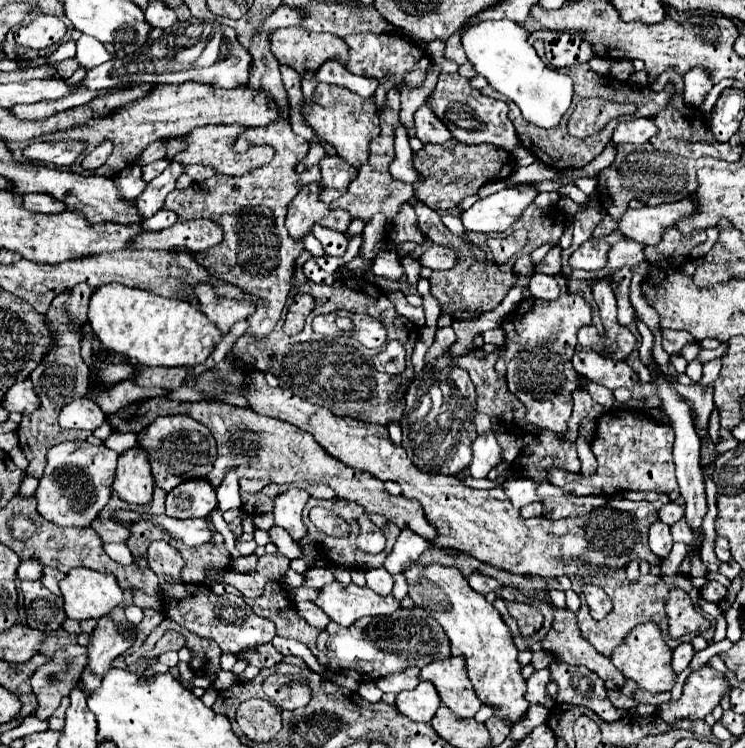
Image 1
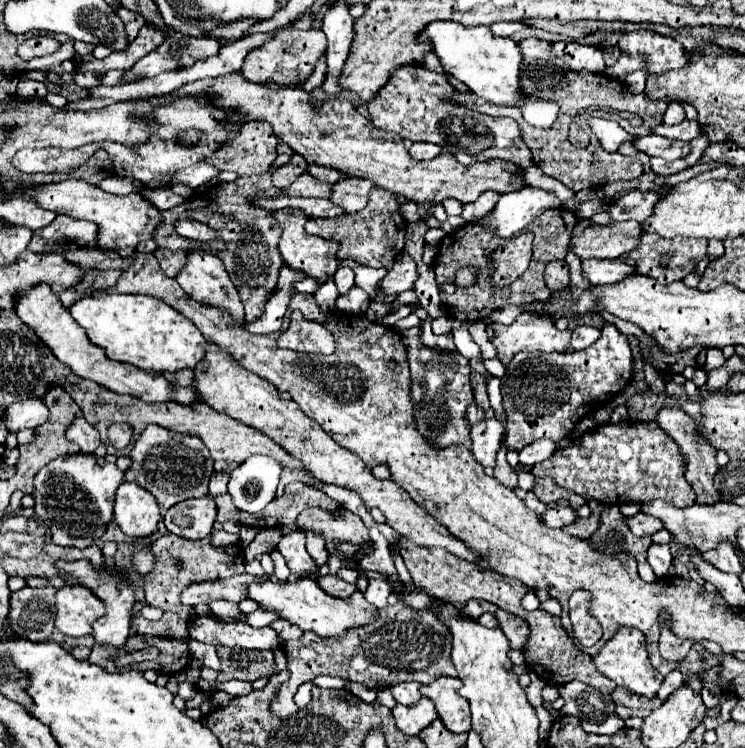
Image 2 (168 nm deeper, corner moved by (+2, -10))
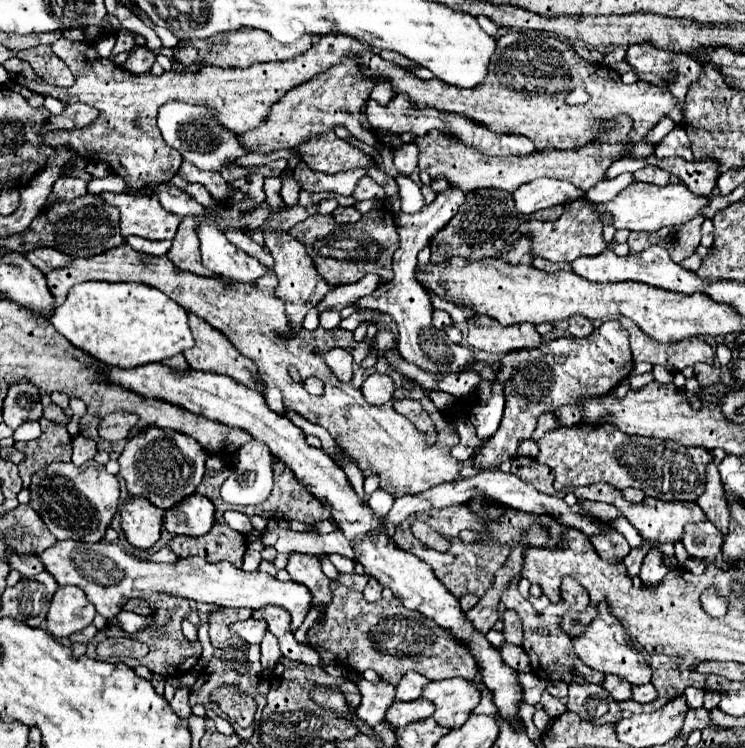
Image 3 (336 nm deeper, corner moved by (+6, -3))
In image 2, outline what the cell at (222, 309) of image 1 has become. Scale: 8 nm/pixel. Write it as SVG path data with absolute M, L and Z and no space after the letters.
M187 251L187 263L175 279L191 299L215 307L225 307L235 321L245 321L239 293L219 257L205 251Z

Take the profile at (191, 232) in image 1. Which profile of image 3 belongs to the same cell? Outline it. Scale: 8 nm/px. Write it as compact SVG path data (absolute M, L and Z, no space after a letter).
M39 248L39 250L33 250L27 254L27 258L31 260L31 264L35 264L41 272L51 272L55 268L65 268L73 262L73 256L69 254L63 254L55 248Z

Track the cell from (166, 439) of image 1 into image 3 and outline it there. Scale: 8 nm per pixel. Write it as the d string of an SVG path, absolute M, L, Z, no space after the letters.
M149 426L125 444L125 450L119 456L119 476L127 482L131 496L145 496L157 508L167 510L173 504L179 504L185 496L195 494L205 474L205 460L207 452L203 452L199 442L191 436Z

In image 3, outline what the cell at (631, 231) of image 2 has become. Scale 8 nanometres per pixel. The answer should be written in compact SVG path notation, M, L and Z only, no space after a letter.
M587 198L575 200L565 204L565 210L561 214L559 220L555 222L542 222L540 220L529 220L520 225L519 228L509 238L507 238L507 246L513 244L521 234L526 234L533 238L533 254L547 258L551 262L573 262L579 256L597 256L601 254L607 244L601 236L601 222L597 218L597 212L593 208L593 204Z

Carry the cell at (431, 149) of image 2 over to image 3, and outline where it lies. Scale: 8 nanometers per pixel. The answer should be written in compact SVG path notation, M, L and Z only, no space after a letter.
M409 142L409 144L395 150L395 166L405 176L415 172L417 158L419 158L419 146L415 142Z

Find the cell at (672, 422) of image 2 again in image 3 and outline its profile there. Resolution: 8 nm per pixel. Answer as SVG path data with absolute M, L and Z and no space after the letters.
M707 464L707 482L705 482L705 492L697 498L697 504L707 512L709 520L723 532L727 534L729 526L729 502L723 492L723 484L719 480L717 464Z

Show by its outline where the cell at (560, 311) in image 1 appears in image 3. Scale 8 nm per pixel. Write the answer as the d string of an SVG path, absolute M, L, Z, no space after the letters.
M487 316L469 320L469 346L477 350L505 354L517 348L535 348L539 344L543 344L543 336L533 324L503 326Z

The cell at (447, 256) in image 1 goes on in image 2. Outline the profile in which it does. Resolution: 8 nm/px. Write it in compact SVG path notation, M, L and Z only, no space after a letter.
M401 253L393 265L393 269L379 281L379 293L387 295L399 295L407 289L413 287L417 279L417 269L415 269L415 261L407 255Z

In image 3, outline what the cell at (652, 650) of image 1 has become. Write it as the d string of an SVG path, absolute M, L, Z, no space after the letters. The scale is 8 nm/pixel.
M605 610L599 612L599 616L579 634L579 638L573 638L573 644L575 644L575 654L583 660L583 664L587 664L603 674L621 676L635 686L651 682L651 668L647 662L641 660L641 654L635 648L635 644L631 642L621 620L617 620L615 616L611 616Z

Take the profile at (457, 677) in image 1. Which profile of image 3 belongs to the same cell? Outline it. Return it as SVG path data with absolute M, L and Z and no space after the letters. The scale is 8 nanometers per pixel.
M463 678L433 680L423 686L421 696L435 704L435 722L451 730L461 728L481 700L479 690Z

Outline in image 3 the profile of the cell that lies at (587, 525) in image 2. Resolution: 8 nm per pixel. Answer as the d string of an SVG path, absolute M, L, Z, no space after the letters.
M607 528L601 534L589 536L589 542L597 550L597 554L603 556L603 560L623 560L631 550L631 546L627 544L621 532L607 530Z

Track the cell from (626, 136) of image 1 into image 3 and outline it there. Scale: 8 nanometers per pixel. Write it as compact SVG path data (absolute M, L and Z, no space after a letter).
M675 126L657 146L655 146L657 158L669 158L669 156L681 156L685 160L693 160L693 152L689 146L689 138L683 126Z

